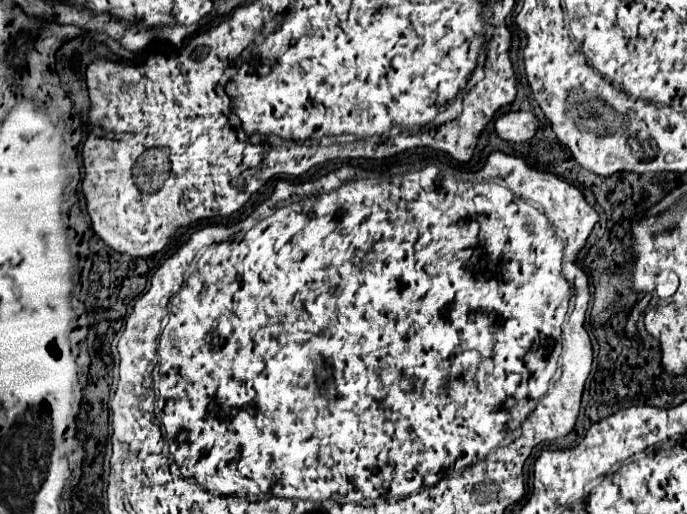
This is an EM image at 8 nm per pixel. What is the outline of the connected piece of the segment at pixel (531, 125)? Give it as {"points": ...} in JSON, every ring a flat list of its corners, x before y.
{"points":[[507,112,493,122,495,134,507,142,525,142,533,138,539,122,531,112]]}

